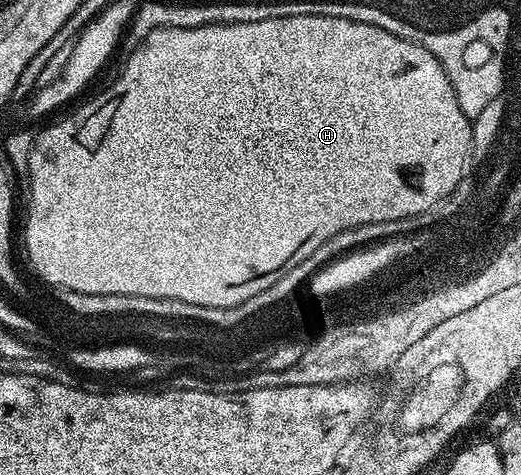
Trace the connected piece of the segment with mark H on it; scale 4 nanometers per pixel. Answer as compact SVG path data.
M282 16L254 20L250 24L210 24L202 28L162 28L150 32L150 36L137 50L127 55L128 63L120 70L120 75L105 88L101 94L84 102L73 114L57 120L53 126L45 128L41 134L35 135L32 151L28 157L28 223L24 226L24 246L28 249L28 258L36 269L36 274L52 288L72 289L80 293L121 294L122 296L170 297L171 300L182 300L187 304L204 305L206 308L230 308L250 300L250 296L258 296L258 292L266 292L270 284L282 280L290 268L302 264L306 256L318 252L326 240L333 238L338 232L349 230L362 224L378 224L399 218L418 216L426 212L434 204L445 201L450 192L453 193L461 182L465 171L464 161L466 150L472 142L473 119L466 117L462 108L458 108L456 93L452 81L442 68L439 60L426 48L414 44L410 40L402 40L390 32L382 32L382 28L374 28L374 24L362 24L345 18L334 16Z

